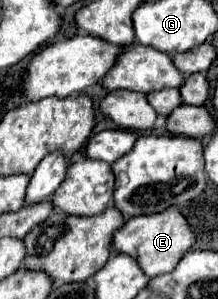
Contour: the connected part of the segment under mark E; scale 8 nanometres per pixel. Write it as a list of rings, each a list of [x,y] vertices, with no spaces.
[[[172,207],[172,209],[166,209],[162,213],[138,215],[138,217],[128,219],[120,229],[114,231],[112,253],[124,253],[124,255],[138,259],[140,269],[148,277],[156,277],[156,275],[164,275],[164,273],[174,271],[174,267],[178,265],[182,255],[192,247],[192,243],[194,243],[192,229],[188,227],[188,223],[180,215],[180,211],[176,207]]]

